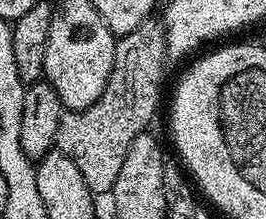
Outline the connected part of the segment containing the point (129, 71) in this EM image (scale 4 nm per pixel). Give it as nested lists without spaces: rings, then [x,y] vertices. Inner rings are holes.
[[[158,18],[145,20],[133,33],[118,36],[115,44],[115,60],[105,85],[105,93],[80,111],[64,110],[57,125],[55,147],[85,177],[92,196],[106,196],[121,173],[125,153],[138,135],[144,134],[159,107],[159,94],[163,91],[163,66],[169,63],[167,54],[167,28]]]

